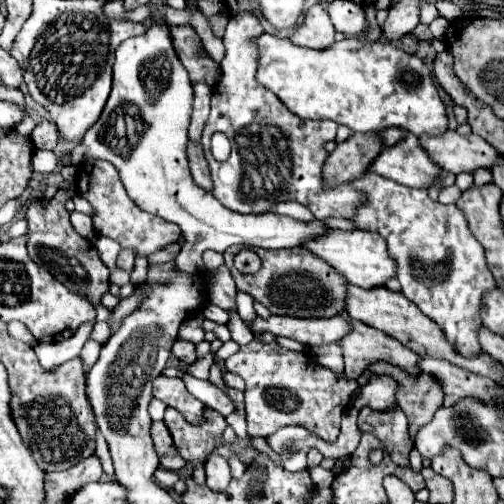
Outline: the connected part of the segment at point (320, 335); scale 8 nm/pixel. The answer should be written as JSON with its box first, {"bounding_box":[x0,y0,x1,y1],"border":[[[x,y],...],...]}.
{"bounding_box":[251,315,349,347],"border":[[[271,315],[269,319],[257,317],[251,331],[253,333],[271,331],[275,335],[295,339],[295,341],[303,343],[305,347],[323,347],[323,345],[335,343],[337,339],[341,339],[341,335],[345,335],[345,331],[349,331],[349,325],[337,317],[299,319],[299,317]]]}

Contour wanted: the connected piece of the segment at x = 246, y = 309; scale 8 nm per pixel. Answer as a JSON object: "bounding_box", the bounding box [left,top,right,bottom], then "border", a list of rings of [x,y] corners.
{"bounding_box":[237,293,257,327],"border":[[[239,293],[239,295],[237,295],[237,313],[239,313],[241,319],[245,321],[245,325],[251,327],[253,319],[257,317],[255,307],[253,307],[253,297],[251,297],[251,295],[245,295],[245,293]]]}

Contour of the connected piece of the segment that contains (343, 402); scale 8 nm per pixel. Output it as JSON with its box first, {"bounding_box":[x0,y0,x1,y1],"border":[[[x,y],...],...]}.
{"bounding_box":[225,339,359,441],"border":[[[253,339],[225,361],[227,371],[237,373],[245,381],[247,433],[251,437],[269,437],[291,425],[305,427],[325,441],[335,441],[339,421],[349,405],[349,395],[359,387],[357,381],[339,381],[329,369],[309,363],[305,353],[287,351],[277,343],[265,345]]]}

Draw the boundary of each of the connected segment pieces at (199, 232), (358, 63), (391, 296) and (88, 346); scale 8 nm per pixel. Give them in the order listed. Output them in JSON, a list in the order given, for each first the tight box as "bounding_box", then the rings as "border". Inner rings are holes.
[{"bounding_box":[71,25,327,275],"border":[[[149,25],[143,35],[123,41],[115,51],[113,65],[113,89],[109,101],[103,109],[99,121],[85,133],[85,139],[75,145],[71,151],[73,165],[79,165],[85,159],[105,159],[111,161],[125,183],[129,197],[147,213],[159,215],[165,221],[177,223],[183,231],[185,245],[175,259],[175,269],[187,275],[203,275],[201,253],[205,249],[225,251],[231,245],[245,247],[263,247],[263,249],[281,249],[297,247],[309,235],[323,235],[327,227],[321,221],[297,223],[289,217],[263,213],[263,215],[241,215],[229,211],[213,195],[201,191],[191,179],[189,159],[187,159],[187,129],[191,123],[193,111],[193,83],[187,69],[177,57],[171,39],[169,25]],[[123,101],[131,101],[141,107],[145,131],[139,143],[125,153],[119,153],[105,139],[105,127],[111,119],[111,113]]]},{"bounding_box":[257,35,447,135],"border":[[[271,35],[271,37],[265,37],[265,41],[261,41],[259,39],[259,43],[257,43],[257,51],[259,51],[259,59],[257,59],[257,81],[263,85],[263,87],[267,87],[267,89],[271,89],[279,99],[281,99],[281,103],[291,111],[291,113],[295,113],[295,115],[299,115],[301,119],[331,119],[331,121],[335,121],[335,123],[339,123],[339,125],[347,125],[351,131],[383,131],[383,129],[387,129],[387,127],[393,127],[393,125],[397,125],[397,127],[403,127],[403,129],[407,129],[409,133],[415,133],[415,135],[423,135],[423,133],[427,133],[427,135],[437,135],[437,133],[443,133],[445,129],[447,129],[447,113],[445,113],[445,105],[443,105],[443,101],[441,101],[441,97],[439,97],[439,93],[437,93],[437,87],[435,87],[435,83],[433,83],[433,79],[431,79],[431,73],[429,73],[429,69],[415,57],[415,55],[409,55],[409,53],[405,53],[403,49],[397,49],[393,43],[389,43],[389,41],[367,41],[367,39],[361,39],[361,37],[345,37],[343,41],[339,41],[339,43],[333,43],[331,47],[327,47],[327,49],[309,49],[309,47],[297,47],[295,43],[291,43],[289,39],[279,39],[279,37],[275,37],[275,35]]]},{"bounding_box":[345,283,503,381],"border":[[[347,283],[347,295],[345,295],[345,311],[349,311],[349,315],[353,315],[355,319],[369,323],[371,327],[383,331],[385,335],[401,341],[405,347],[413,349],[419,355],[431,355],[431,357],[441,357],[441,359],[449,359],[451,363],[457,363],[461,367],[465,367],[467,371],[473,371],[477,375],[501,381],[503,373],[501,373],[501,365],[491,359],[487,353],[481,353],[475,359],[463,359],[461,355],[457,355],[457,351],[453,351],[453,347],[445,341],[445,337],[441,335],[441,329],[437,327],[437,323],[433,323],[427,315],[421,313],[421,309],[411,303],[403,293],[395,293],[391,289],[383,287],[371,287],[371,289],[363,289],[363,287],[355,287],[351,283]]]},{"bounding_box":[81,339,101,371],"border":[[[87,339],[87,343],[83,345],[81,357],[85,357],[85,369],[87,369],[87,371],[89,371],[89,365],[93,365],[93,363],[97,361],[99,349],[101,349],[101,343],[97,343],[97,341],[93,341],[93,339]]]}]

